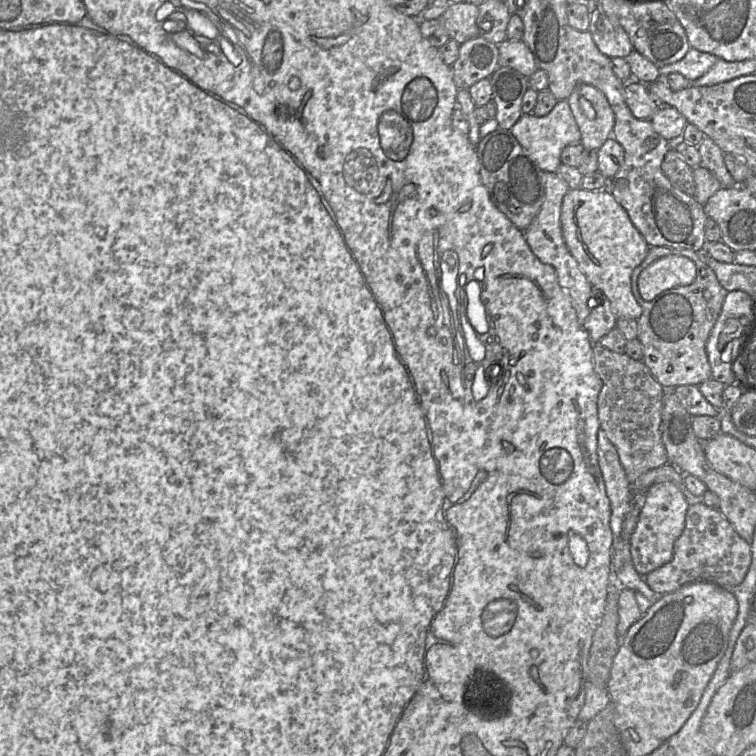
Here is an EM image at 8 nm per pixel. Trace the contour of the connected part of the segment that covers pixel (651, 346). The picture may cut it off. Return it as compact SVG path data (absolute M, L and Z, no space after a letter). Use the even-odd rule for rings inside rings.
M649 247L649 251L645 259L632 272L631 287L636 301L642 308L642 314L637 319L637 338L643 347L642 361L649 368L655 379L665 389L674 389L675 387L681 385L699 386L706 380L711 379L712 369L706 353L706 342L709 338L713 326L715 325L720 315L722 305L728 291L722 287L714 271L707 265L704 252L694 252L689 249L675 249L672 247ZM669 255L683 256L692 260L695 263L697 269L695 280L689 285L678 286L666 290L651 301L645 301L641 297L638 288L638 278L641 272L657 259Z

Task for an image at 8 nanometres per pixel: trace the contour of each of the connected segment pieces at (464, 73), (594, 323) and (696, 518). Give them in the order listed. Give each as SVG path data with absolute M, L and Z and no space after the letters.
M476 37L460 45L458 59L451 66L458 89L469 89L484 78L490 78L499 67L498 45Z
M593 287L588 300L589 314L583 323L593 344L616 327L616 316L610 306L610 301L598 289Z
M701 499L689 501L685 528L674 543L674 553L671 561L643 576L648 586L658 595L663 596L693 582L711 582L724 588L732 589L745 579L751 564L751 547L738 535L732 524L717 508L711 508Z

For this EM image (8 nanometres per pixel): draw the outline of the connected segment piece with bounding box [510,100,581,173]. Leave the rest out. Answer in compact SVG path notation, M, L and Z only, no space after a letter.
M568 100L558 101L552 111L543 117L537 117L532 113L523 114L510 131L531 159L544 172L556 173L562 164L560 158L564 148L581 144L581 132Z

